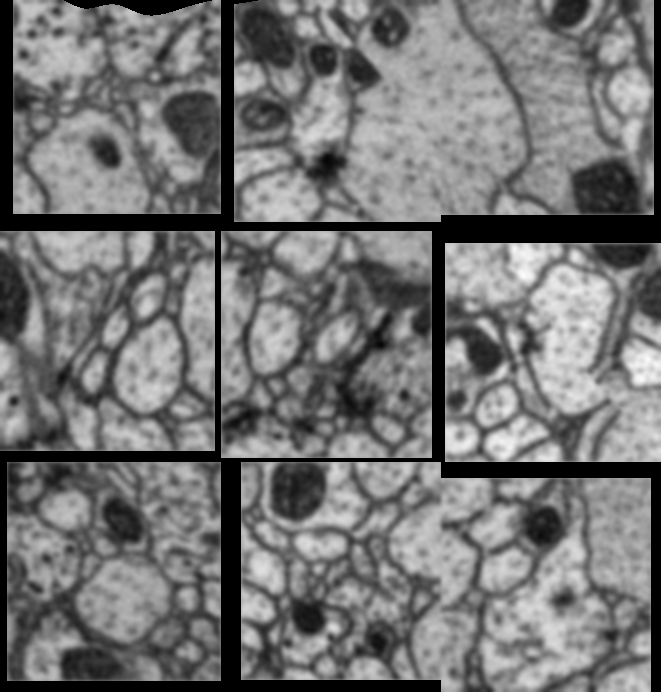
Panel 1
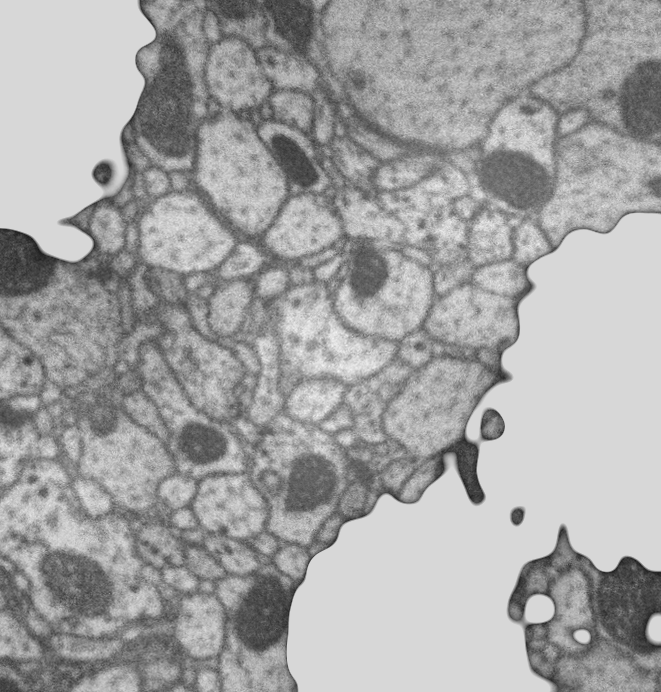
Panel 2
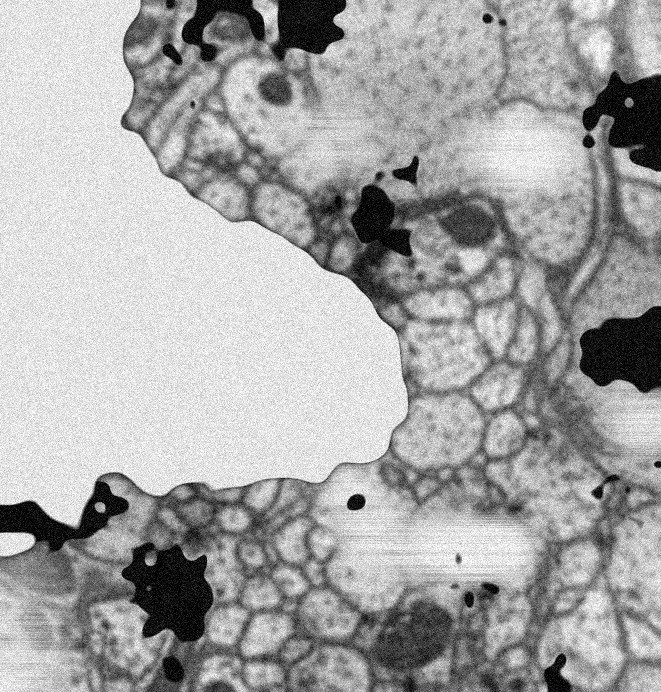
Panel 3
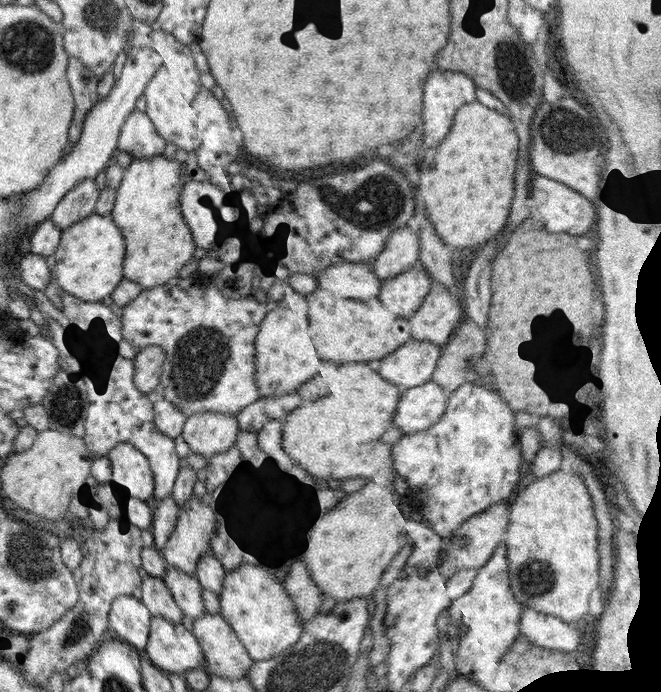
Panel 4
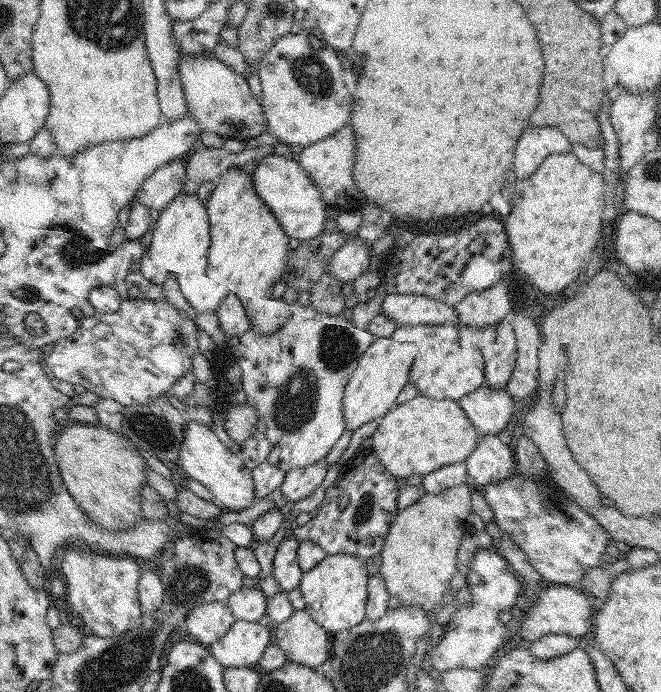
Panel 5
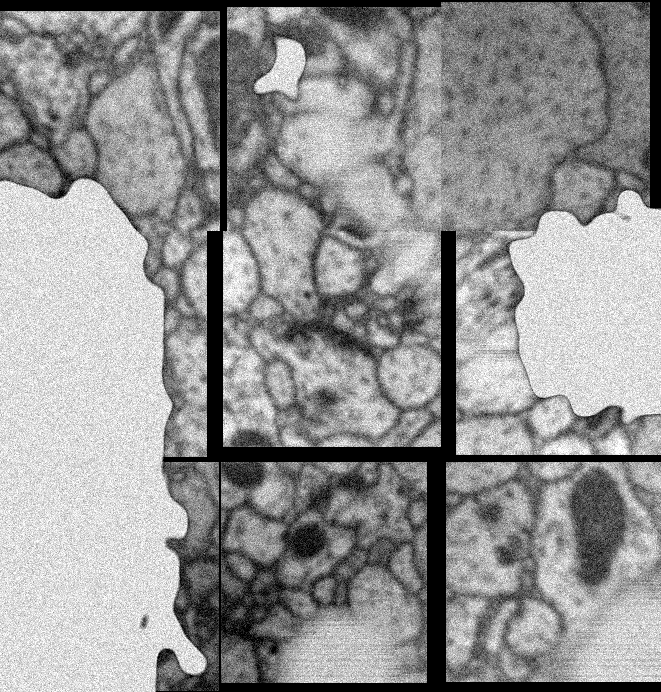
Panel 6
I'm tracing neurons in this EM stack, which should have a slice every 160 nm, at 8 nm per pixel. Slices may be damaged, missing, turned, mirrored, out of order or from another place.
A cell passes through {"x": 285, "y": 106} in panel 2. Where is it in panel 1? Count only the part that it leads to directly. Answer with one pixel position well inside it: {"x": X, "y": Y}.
{"x": 307, "y": 247}

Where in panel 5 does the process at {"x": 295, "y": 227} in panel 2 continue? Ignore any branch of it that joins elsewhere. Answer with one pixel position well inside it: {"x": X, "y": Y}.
{"x": 280, "y": 182}

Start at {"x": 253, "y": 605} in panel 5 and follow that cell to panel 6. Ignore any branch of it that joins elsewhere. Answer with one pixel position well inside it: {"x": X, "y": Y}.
{"x": 277, "y": 623}

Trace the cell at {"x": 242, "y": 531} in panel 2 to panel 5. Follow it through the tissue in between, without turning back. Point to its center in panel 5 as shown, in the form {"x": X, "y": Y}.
{"x": 210, "y": 463}

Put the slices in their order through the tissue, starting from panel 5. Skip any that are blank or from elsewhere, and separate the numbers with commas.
5, 3, 4, 1, 6, 2

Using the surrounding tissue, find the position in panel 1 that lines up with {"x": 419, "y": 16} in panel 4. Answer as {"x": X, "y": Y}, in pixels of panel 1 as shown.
{"x": 479, "y": 146}

